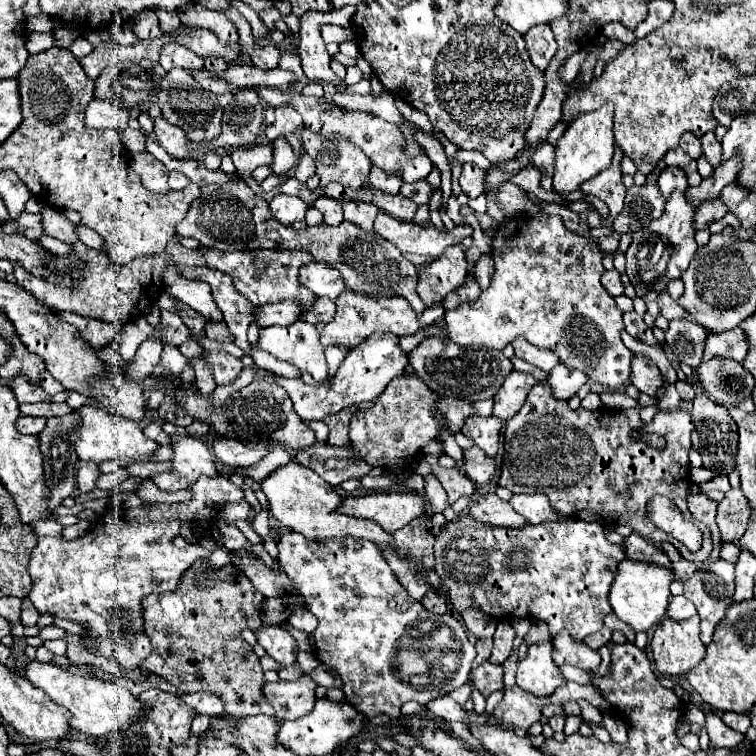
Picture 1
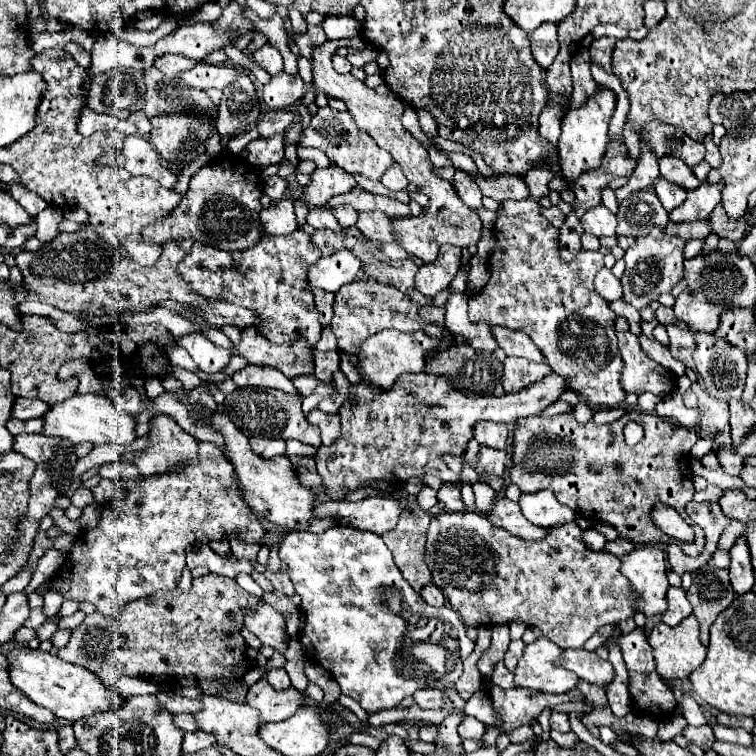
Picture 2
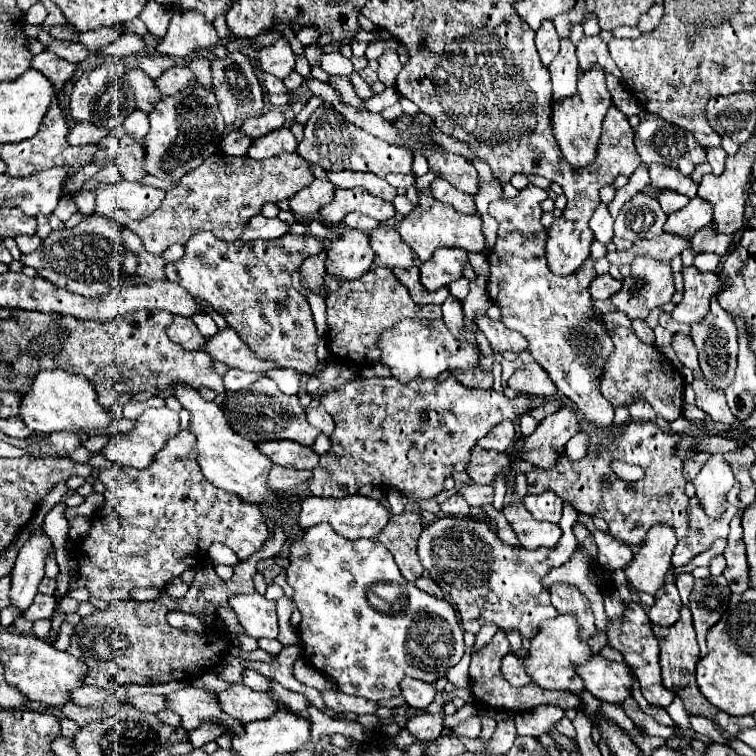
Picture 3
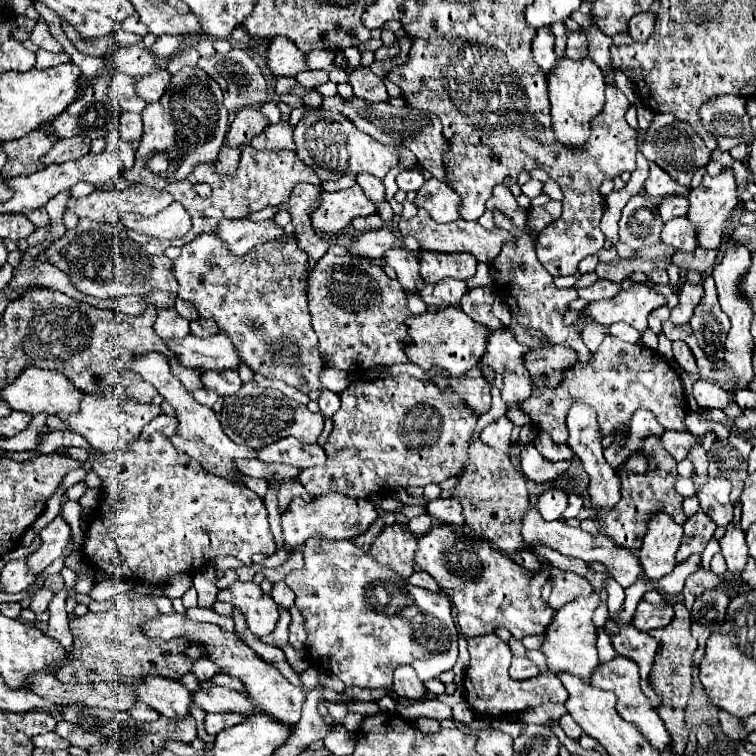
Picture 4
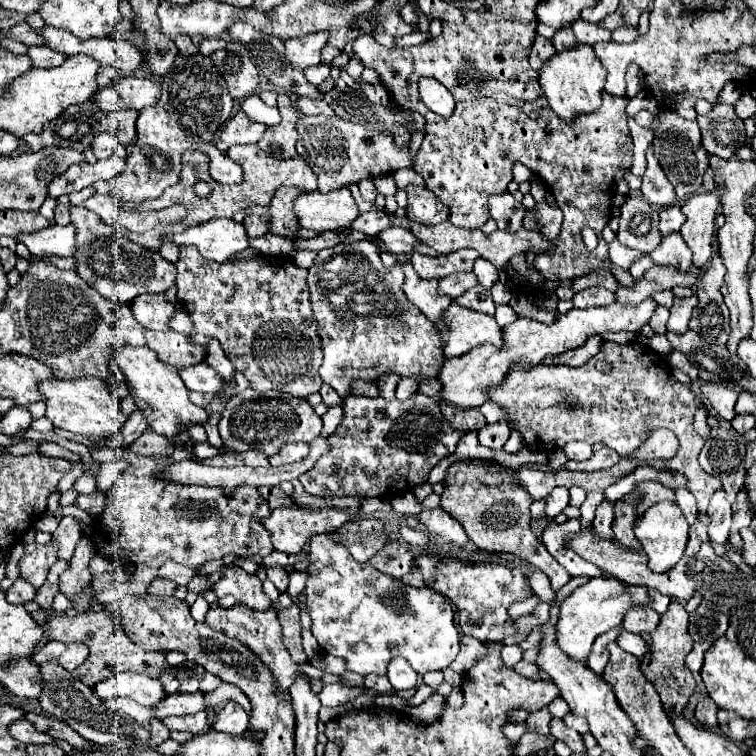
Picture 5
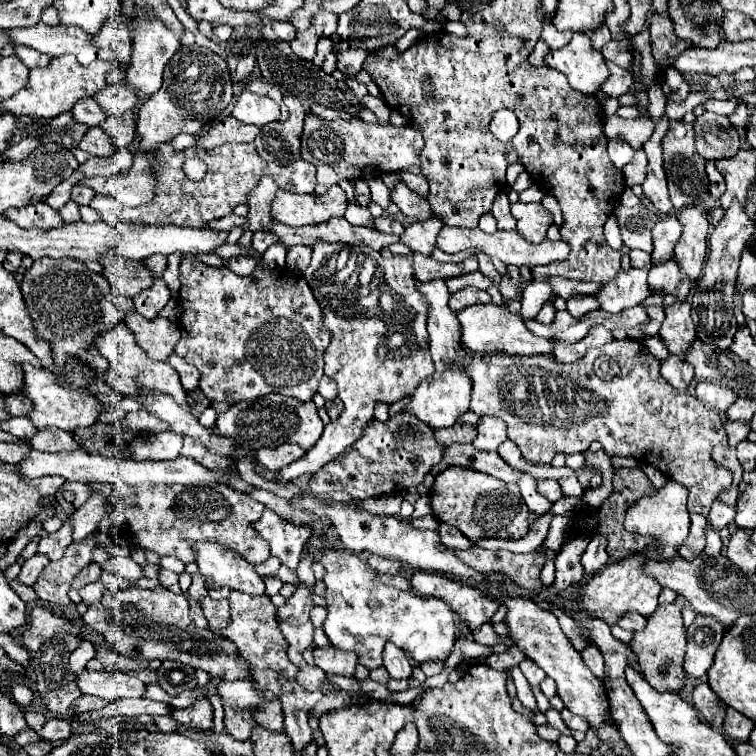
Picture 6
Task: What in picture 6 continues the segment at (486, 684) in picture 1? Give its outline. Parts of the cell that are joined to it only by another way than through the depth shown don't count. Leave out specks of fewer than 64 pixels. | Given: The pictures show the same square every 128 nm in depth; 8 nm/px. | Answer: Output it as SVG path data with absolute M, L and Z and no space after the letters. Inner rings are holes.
M522 660L520 662L520 670L522 670L522 674L526 676L526 680L530 682L530 684L540 684L544 678L546 678L546 674L542 672L542 668L540 666L536 666L532 660Z

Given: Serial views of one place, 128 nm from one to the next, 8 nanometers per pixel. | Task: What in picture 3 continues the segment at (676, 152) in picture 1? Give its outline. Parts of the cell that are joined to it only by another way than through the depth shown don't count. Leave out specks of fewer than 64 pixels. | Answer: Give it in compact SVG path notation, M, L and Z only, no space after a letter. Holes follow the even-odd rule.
M652 164L650 166L650 178L652 178L652 186L658 190L674 190L674 192L684 194L688 198L696 198L698 184L692 182L690 176L676 172L676 168Z

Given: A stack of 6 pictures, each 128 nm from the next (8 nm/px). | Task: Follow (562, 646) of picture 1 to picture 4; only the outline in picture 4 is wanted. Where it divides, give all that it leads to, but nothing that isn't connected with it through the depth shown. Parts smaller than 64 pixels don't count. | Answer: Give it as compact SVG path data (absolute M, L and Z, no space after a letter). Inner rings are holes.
M616 656L612 658L610 662L606 662L604 666L598 666L590 678L590 682L594 682L594 686L602 688L602 690L612 690L616 696L618 696L618 702L616 702L616 710L618 714L628 720L628 722L634 722L640 732L652 742L652 746L660 752L666 752L670 750L670 736L668 736L668 730L664 726L664 722L660 720L656 708L652 708L652 702L644 696L642 688L640 688L640 674L638 674L638 668L636 668L636 662L634 660L628 660L624 656Z

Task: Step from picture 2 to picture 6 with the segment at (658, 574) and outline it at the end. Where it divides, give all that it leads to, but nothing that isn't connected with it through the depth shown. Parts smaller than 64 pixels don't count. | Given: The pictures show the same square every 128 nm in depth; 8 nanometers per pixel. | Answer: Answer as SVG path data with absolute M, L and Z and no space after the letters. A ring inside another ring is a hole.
M668 480L654 494L648 494L648 496L636 500L636 504L632 504L632 508L628 508L624 528L630 530L630 532L636 532L636 534L654 534L654 536L658 536L660 538L660 544L658 544L660 556L662 558L674 558L678 546L686 540L688 528L690 528L686 498L688 498L688 488L684 488L682 484L676 484L674 480Z

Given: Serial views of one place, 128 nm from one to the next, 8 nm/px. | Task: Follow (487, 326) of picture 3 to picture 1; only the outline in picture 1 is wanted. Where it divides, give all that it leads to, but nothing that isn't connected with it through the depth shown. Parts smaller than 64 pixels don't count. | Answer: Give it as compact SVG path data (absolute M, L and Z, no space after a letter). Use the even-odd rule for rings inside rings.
M518 336L514 342L514 354L530 364L534 364L536 368L544 370L544 372L550 372L556 364L558 364L558 356L550 350L542 350L542 348L536 348L532 344L528 344L528 340L524 340L522 336Z

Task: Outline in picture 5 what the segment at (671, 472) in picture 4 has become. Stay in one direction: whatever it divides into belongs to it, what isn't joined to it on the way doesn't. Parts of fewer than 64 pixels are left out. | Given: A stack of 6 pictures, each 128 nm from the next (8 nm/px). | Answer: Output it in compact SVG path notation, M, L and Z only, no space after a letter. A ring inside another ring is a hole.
M640 482L640 484L636 484L636 490L644 494L644 500L638 506L638 514L642 514L644 510L648 510L652 504L656 504L660 500L666 500L666 498L672 500L674 498L674 492L662 484L658 484L658 482Z

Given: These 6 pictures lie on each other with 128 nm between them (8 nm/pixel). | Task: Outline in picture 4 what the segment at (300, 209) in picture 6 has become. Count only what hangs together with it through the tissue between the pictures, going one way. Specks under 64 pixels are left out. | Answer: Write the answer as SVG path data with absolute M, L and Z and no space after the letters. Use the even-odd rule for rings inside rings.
M360 186L338 192L322 192L318 208L312 210L312 226L324 234L338 234L358 216L374 214L374 202L368 200Z

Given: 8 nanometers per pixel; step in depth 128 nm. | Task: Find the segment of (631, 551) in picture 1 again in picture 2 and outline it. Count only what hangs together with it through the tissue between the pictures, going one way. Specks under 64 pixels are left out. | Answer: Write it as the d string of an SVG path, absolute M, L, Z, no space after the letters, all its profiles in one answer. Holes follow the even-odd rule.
M618 538L614 542L606 542L604 544L604 550L606 552L612 552L616 558L622 558L626 556L630 550L634 550L634 544L630 540L624 540L624 538Z

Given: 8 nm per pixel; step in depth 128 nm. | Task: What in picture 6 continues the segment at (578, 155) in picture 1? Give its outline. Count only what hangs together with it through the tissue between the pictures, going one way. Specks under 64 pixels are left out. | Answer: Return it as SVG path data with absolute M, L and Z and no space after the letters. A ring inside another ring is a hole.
M574 36L570 44L560 50L552 50L546 56L546 64L562 72L570 86L580 94L598 92L600 84L608 80L608 66L602 52L594 50L588 36Z

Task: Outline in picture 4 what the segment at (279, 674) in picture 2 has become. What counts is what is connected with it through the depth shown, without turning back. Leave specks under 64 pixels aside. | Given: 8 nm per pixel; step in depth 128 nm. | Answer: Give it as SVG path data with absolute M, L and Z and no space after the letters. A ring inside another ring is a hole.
M216 674L216 676L212 676L212 678L210 678L210 682L212 682L214 686L222 686L222 688L234 688L234 690L238 690L238 692L244 692L242 682L240 682L240 680L234 680L234 678L226 676L226 674Z

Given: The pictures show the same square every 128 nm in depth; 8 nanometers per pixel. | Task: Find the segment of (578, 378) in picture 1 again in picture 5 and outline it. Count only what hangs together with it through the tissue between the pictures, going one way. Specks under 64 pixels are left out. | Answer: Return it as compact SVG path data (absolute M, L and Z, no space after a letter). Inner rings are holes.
M348 396L342 424L328 437L332 446L312 470L300 476L312 496L376 496L388 498L428 480L434 464L454 454L462 432L450 428L438 404L428 396L410 396L404 402Z

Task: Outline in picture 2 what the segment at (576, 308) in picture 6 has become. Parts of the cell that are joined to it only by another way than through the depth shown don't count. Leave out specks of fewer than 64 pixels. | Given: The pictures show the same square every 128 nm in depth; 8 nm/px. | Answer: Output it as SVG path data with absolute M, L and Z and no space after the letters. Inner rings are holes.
M602 268L602 270L596 274L594 288L596 288L596 292L598 292L604 300L608 300L608 302L614 302L614 300L620 300L620 298L622 298L620 280L618 280L608 268Z

